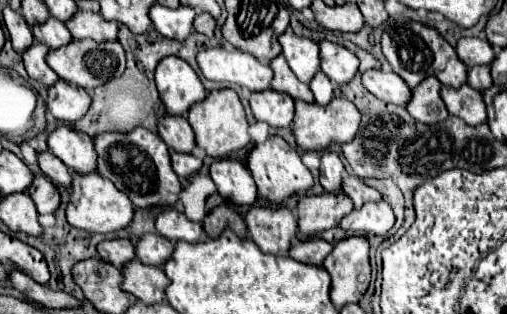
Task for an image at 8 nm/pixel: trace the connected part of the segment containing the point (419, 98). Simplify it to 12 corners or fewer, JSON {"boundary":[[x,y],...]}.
{"boundary":[[428,76],[412,90],[406,110],[422,124],[446,120],[440,82]]}

